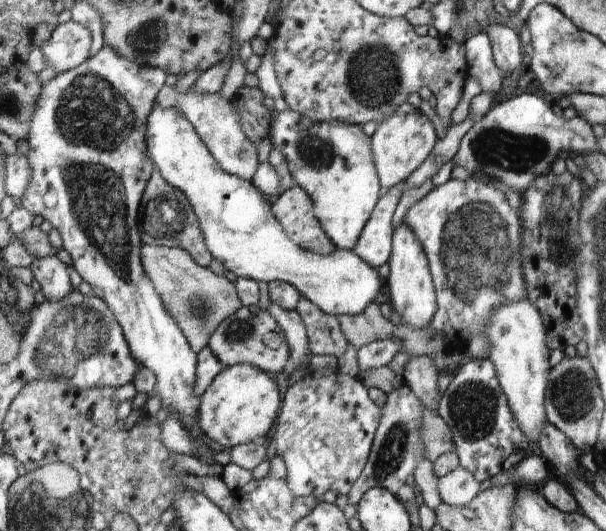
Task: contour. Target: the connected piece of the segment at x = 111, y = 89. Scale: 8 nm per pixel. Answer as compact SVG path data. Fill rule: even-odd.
M104 44L99 53L79 67L60 73L46 83L40 99L36 101L31 132L26 137L30 151L25 157L30 161L32 177L20 201L32 216L40 215L60 233L62 249L68 251L72 266L82 280L92 287L94 296L102 298L110 307L139 366L156 373L153 395L160 403L168 405L171 417L176 417L190 433L196 443L200 461L213 463L214 453L204 444L202 434L196 431L200 405L200 399L194 395L197 354L192 351L182 329L164 307L162 297L156 293L154 283L144 273L140 260L143 244L138 229L138 209L148 181L156 170L146 146L147 119L155 107L156 97L165 85L167 76L166 71L156 67L137 66L134 61L120 57L116 49Z

